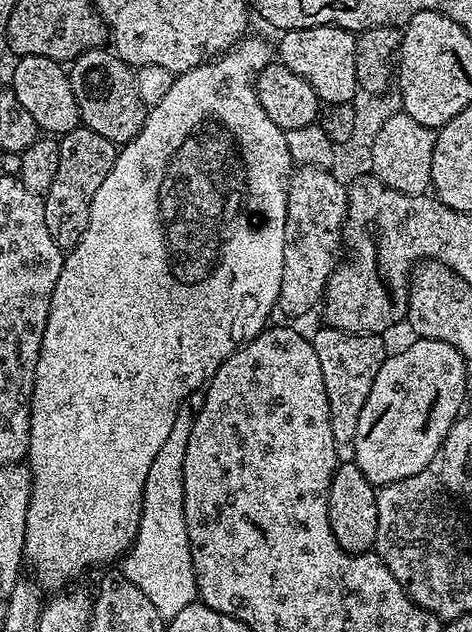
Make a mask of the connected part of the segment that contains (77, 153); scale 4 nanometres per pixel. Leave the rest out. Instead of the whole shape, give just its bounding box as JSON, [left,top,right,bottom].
[43,124,117,252]

